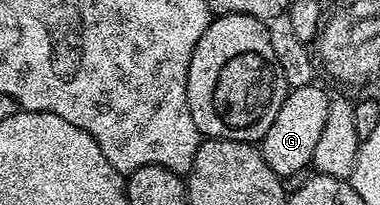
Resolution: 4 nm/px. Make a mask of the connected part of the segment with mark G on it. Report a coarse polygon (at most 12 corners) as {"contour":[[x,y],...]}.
{"contour":[[286,93],[259,143],[283,180],[312,163],[330,95]]}

